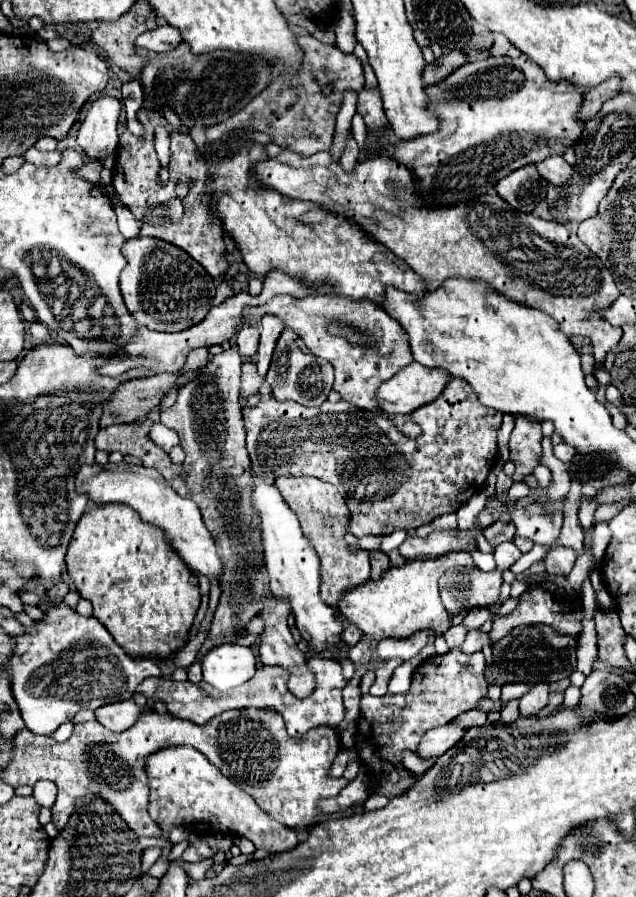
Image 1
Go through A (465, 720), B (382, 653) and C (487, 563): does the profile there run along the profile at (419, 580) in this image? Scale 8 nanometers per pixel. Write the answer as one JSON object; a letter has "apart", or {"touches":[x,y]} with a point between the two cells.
{"A":"apart","B":{"touches":[409,636]},"C":{"touches":[471,557]}}

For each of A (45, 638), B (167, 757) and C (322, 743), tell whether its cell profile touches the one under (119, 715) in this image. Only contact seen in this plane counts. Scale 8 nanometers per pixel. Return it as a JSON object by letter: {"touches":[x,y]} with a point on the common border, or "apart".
{"A":{"touches":[112,703]},"B":"apart","C":{"touches":[116,731]}}

